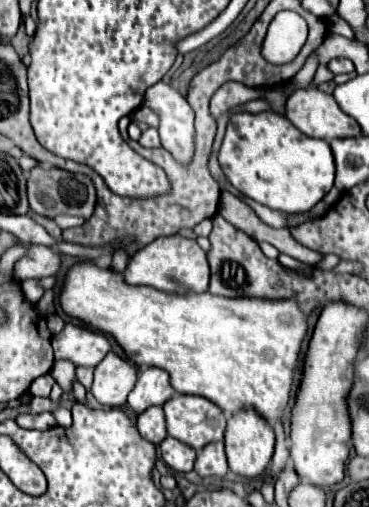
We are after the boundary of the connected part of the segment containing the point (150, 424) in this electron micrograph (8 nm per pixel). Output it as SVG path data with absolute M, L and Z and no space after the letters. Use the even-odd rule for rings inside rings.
M148 407L144 413L140 413L136 421L136 429L146 441L160 445L168 435L162 407Z

